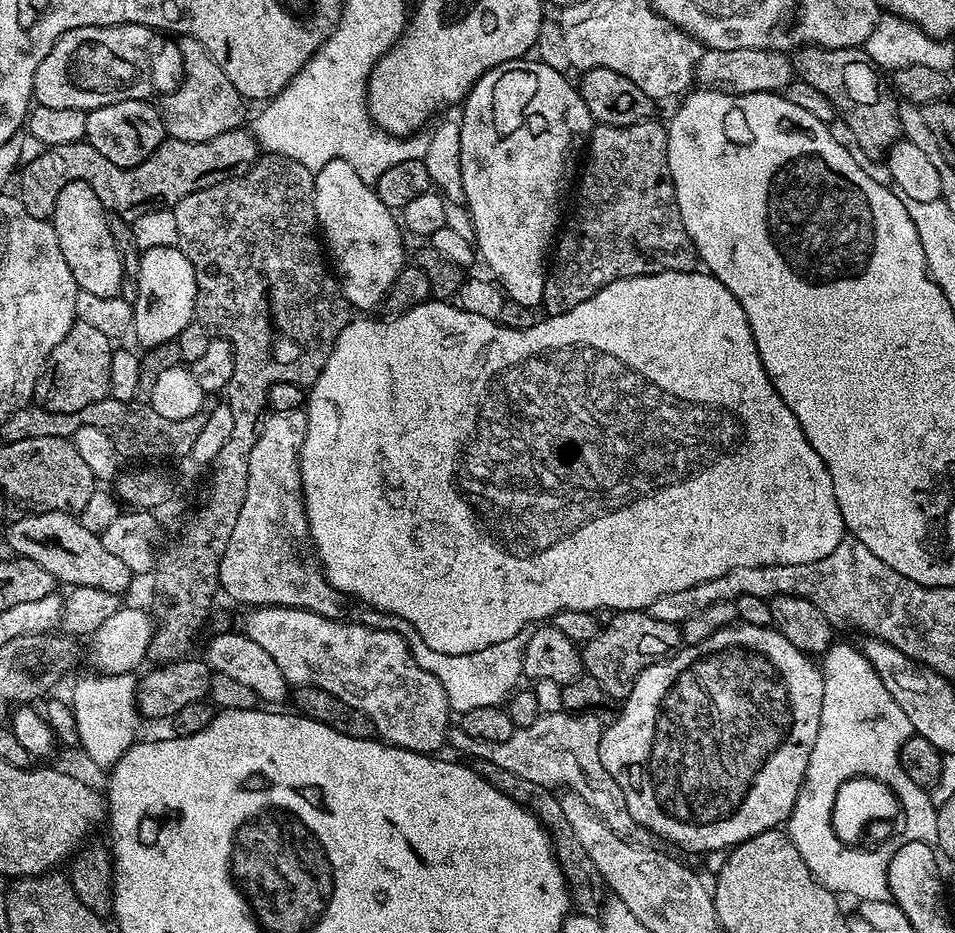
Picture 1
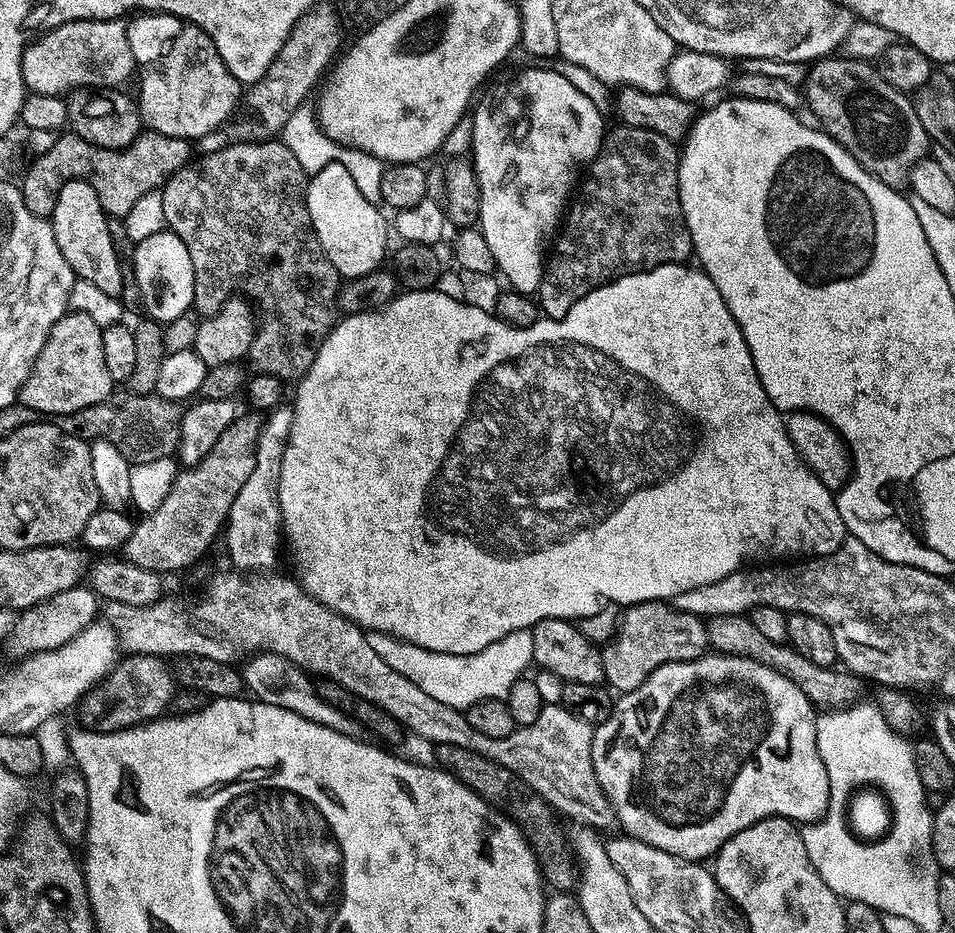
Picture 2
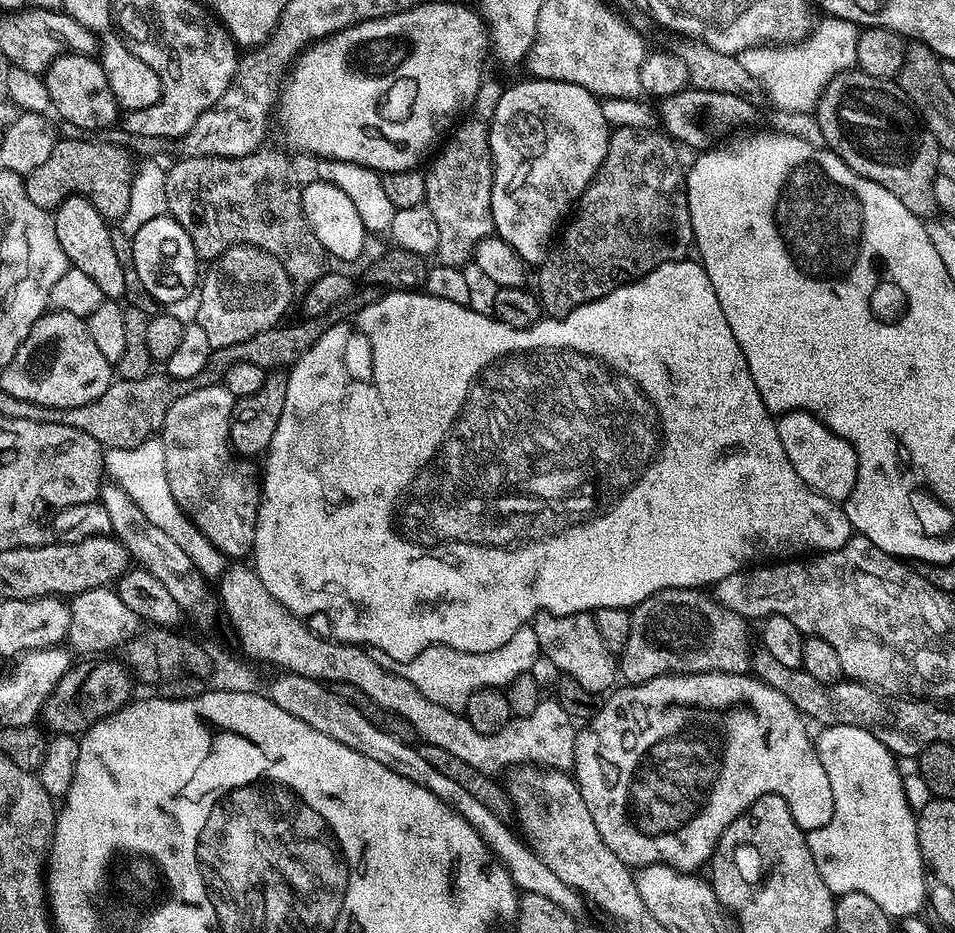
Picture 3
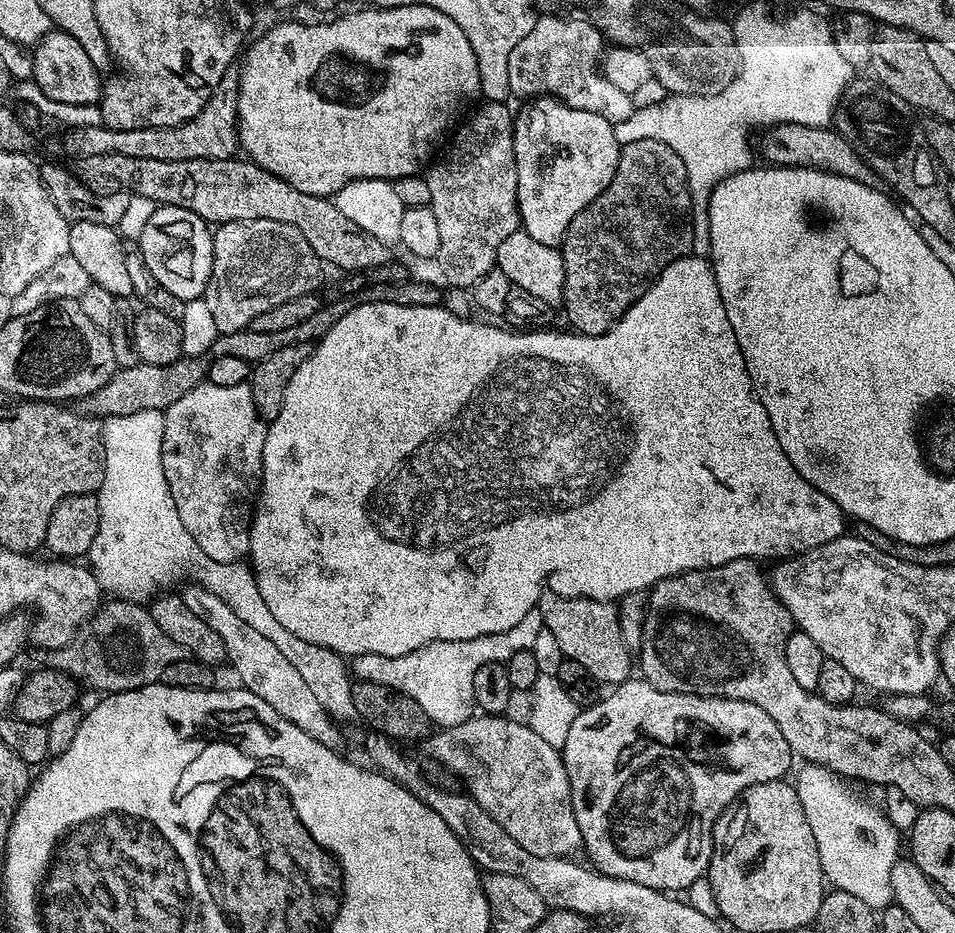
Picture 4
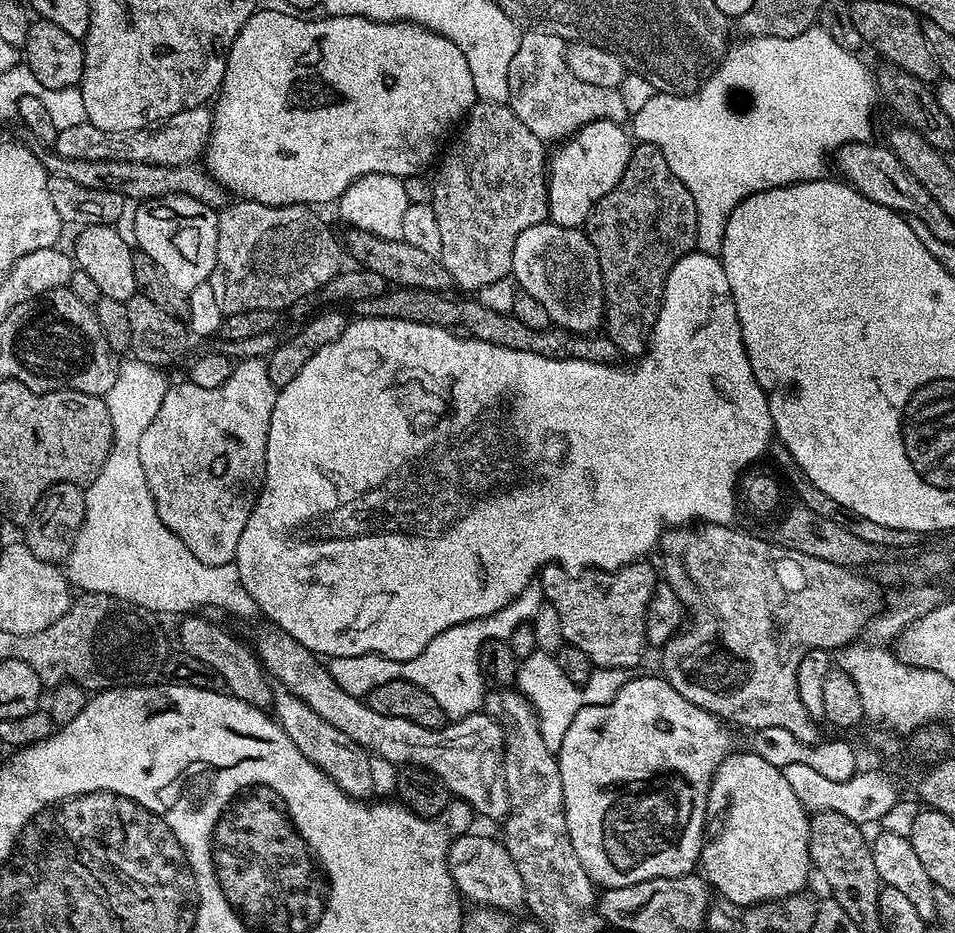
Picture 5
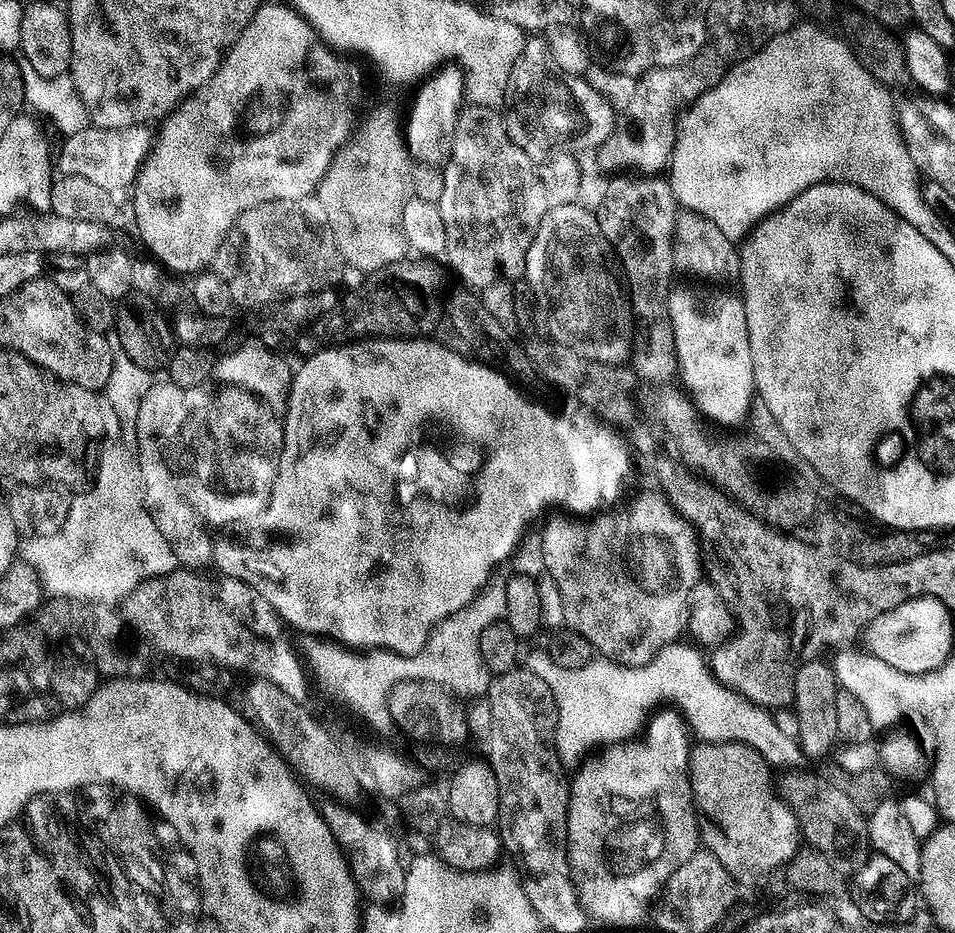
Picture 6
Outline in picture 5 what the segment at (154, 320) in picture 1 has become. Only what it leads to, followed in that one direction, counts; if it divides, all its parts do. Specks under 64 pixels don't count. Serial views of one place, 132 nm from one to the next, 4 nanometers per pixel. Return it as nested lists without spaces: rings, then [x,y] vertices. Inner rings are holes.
[[[163,196],[157,200],[145,200],[137,203],[136,205],[136,217],[134,218],[134,230],[136,231],[135,247],[139,249],[141,253],[145,252],[158,267],[161,268],[163,279],[168,283],[173,284],[182,293],[190,293],[194,290],[194,286],[205,283],[208,277],[211,276],[214,266],[216,265],[216,247],[218,246],[218,212],[217,209],[210,207],[208,204],[190,198],[189,196]]]

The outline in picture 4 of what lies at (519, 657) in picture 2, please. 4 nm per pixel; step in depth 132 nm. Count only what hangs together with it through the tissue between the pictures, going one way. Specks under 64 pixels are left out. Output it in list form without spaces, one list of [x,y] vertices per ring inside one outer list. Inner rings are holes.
[[[539,607],[530,610],[518,626],[510,626],[502,634],[490,634],[473,640],[439,640],[427,644],[425,648],[414,650],[401,656],[383,656],[382,654],[362,654],[350,660],[350,672],[356,680],[378,682],[378,686],[393,688],[395,692],[406,694],[422,706],[429,714],[436,712],[460,712],[460,720],[469,720],[474,714],[474,674],[478,666],[486,662],[505,663],[512,654],[532,649],[534,638],[544,628],[544,619]]]

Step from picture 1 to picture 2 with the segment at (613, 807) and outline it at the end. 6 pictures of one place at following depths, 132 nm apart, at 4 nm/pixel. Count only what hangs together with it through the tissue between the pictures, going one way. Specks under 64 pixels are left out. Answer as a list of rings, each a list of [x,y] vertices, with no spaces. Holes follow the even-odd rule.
[[[227,570],[228,572],[220,572],[208,584],[208,593],[205,596],[200,596],[197,600],[168,600],[169,598],[162,598],[156,604],[150,606],[122,606],[122,602],[107,601],[102,608],[102,616],[109,627],[112,628],[119,647],[125,653],[134,656],[159,656],[161,658],[179,658],[181,656],[201,656],[202,658],[214,658],[218,662],[227,664],[229,662],[239,661],[239,656],[243,658],[251,657],[253,654],[261,654],[269,652],[276,654],[282,658],[286,658],[291,664],[296,664],[304,672],[311,674],[316,678],[323,678],[325,680],[333,680],[338,682],[346,690],[350,690],[360,700],[366,702],[374,702],[374,706],[378,706],[382,710],[386,710],[386,714],[390,714],[394,718],[398,718],[400,725],[404,727],[409,733],[412,732],[416,736],[421,736],[424,740],[429,740],[432,746],[437,744],[449,744],[450,746],[462,746],[466,750],[474,750],[478,754],[482,754],[486,758],[490,758],[494,762],[498,762],[506,770],[510,770],[516,779],[526,782],[526,786],[530,786],[538,793],[540,797],[557,813],[561,815],[566,814],[574,820],[578,820],[578,824],[595,828],[597,830],[605,830],[604,828],[617,827],[616,815],[614,814],[610,802],[604,796],[604,791],[598,786],[598,778],[594,774],[594,762],[592,761],[592,733],[594,731],[593,725],[587,724],[582,718],[578,718],[570,710],[566,710],[559,704],[545,704],[538,716],[538,720],[533,725],[526,725],[524,727],[517,727],[516,731],[510,733],[506,738],[486,738],[486,734],[478,734],[478,730],[474,730],[474,726],[470,726],[467,715],[459,708],[451,708],[450,706],[442,706],[442,702],[438,702],[434,698],[430,698],[430,694],[423,692],[419,686],[414,686],[414,682],[410,682],[410,678],[402,678],[402,674],[398,674],[398,670],[394,670],[390,666],[386,666],[386,662],[382,662],[382,658],[378,658],[378,654],[374,654],[373,648],[370,646],[365,629],[359,628],[358,625],[352,623],[351,620],[345,616],[339,616],[334,610],[330,610],[324,604],[309,596],[295,579],[289,578],[287,580],[284,576],[272,576],[276,574],[265,574],[264,572],[245,571],[243,575],[236,570]]]

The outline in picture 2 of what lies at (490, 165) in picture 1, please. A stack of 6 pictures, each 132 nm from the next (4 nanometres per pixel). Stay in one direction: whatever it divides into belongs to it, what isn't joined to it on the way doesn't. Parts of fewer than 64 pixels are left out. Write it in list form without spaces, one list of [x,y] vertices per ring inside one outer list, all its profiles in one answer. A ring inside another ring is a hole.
[[[551,67],[528,68],[525,72],[518,73],[513,78],[512,85],[501,90],[500,101],[493,108],[478,104],[475,105],[476,112],[474,108],[471,113],[470,149],[471,162],[476,169],[476,181],[480,186],[478,227],[486,246],[490,246],[493,265],[504,273],[503,279],[508,279],[515,291],[532,294],[542,282],[550,241],[561,227],[562,217],[581,179],[582,169],[591,165],[604,144],[606,116],[598,110],[598,106],[594,106],[594,102],[590,102],[590,98],[586,98],[586,94],[570,86],[570,82],[566,82],[566,78],[562,78],[562,74]]]

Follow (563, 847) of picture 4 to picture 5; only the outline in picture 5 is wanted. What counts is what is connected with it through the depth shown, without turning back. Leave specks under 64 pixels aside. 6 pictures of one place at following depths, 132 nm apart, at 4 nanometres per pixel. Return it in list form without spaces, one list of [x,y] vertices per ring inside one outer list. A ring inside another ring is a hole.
[[[271,631],[264,632],[257,638],[254,652],[265,673],[279,687],[302,698],[302,702],[306,702],[306,706],[310,706],[310,710],[314,710],[314,714],[322,714],[322,718],[326,718],[326,722],[330,722],[330,726],[338,726],[338,730],[342,730],[342,734],[346,734],[346,738],[354,738],[354,742],[367,748],[372,756],[381,756],[386,758],[386,762],[397,766],[425,768],[427,772],[433,772],[447,786],[449,793],[455,799],[463,800],[470,805],[477,817],[489,816],[490,819],[497,820],[497,822],[503,821],[507,817],[510,809],[506,778],[504,777],[504,730],[497,720],[492,719],[483,711],[477,710],[473,716],[462,717],[457,724],[448,722],[443,728],[427,728],[418,726],[418,722],[410,722],[406,718],[378,714],[378,710],[374,710],[361,697],[351,696],[349,692],[342,690],[338,686],[338,682],[329,675],[327,667],[321,663],[316,653],[299,644],[294,638],[287,636],[285,632]]]

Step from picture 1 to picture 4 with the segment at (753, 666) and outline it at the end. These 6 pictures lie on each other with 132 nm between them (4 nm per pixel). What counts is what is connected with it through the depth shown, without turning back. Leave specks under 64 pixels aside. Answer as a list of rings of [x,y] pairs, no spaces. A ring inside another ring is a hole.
[[[629,678],[623,684],[611,689],[608,697],[597,699],[596,703],[587,705],[577,711],[574,726],[570,726],[570,734],[566,734],[566,742],[562,749],[566,774],[570,782],[570,794],[574,806],[574,818],[578,818],[578,830],[582,830],[583,851],[588,852],[591,867],[597,872],[624,878],[630,882],[638,882],[642,886],[650,886],[659,892],[680,894],[696,879],[703,877],[708,871],[708,863],[712,857],[712,832],[716,829],[716,818],[726,810],[725,806],[736,803],[740,793],[758,782],[770,782],[787,777],[788,767],[794,763],[790,746],[786,746],[786,738],[776,731],[774,718],[766,714],[766,710],[754,706],[754,702],[731,700],[721,696],[695,696],[681,692],[663,692],[643,678]]]

